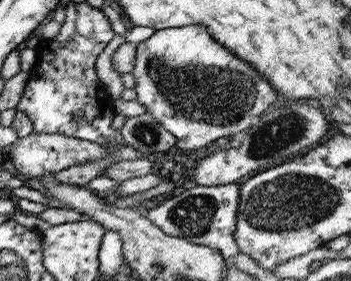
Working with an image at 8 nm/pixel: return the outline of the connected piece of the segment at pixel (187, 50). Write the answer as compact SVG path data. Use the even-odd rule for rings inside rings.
M186 25L181 27L168 27L155 30L153 34L137 44L134 57L134 66L130 71L134 79L134 87L136 97L135 100L143 105L149 115L152 115L173 137L176 139L175 147L180 153L193 153L198 147L207 145L210 141L215 141L219 137L241 137L244 129L247 129L253 119L258 115L261 115L271 105L272 101L275 101L276 89L273 89L272 85L259 73L256 69L248 64L246 61L239 59L236 55L233 55L230 51L227 51L226 47L223 47L220 43L217 43L207 31L207 28L202 25Z

